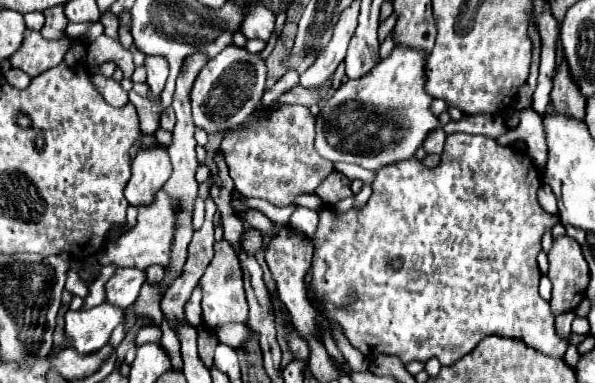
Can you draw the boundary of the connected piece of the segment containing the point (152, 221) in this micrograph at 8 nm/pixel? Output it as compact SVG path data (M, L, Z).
M159 190L153 198L153 204L145 204L139 208L137 224L127 234L119 236L115 242L107 240L107 244L97 256L99 264L101 266L113 264L115 268L137 268L143 272L151 264L161 264L165 268L165 264L169 264L169 248L171 248L173 230L175 230L173 208L175 208L175 202L165 192Z

